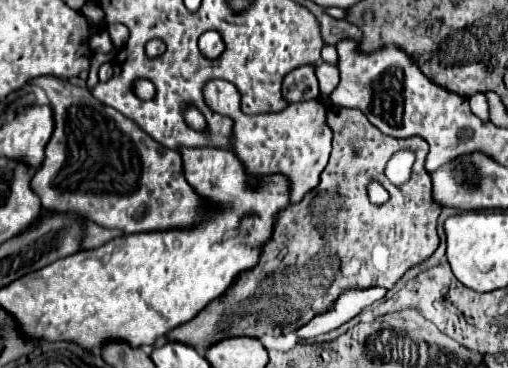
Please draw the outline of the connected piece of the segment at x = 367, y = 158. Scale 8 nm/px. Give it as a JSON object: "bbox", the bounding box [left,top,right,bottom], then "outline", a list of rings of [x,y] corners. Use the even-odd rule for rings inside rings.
{"bbox":[169,106,441,352],"outline":[[[331,106],[327,108],[327,122],[333,128],[333,152],[317,188],[305,194],[301,202],[293,204],[291,208],[279,214],[273,238],[265,246],[259,264],[253,270],[243,272],[239,280],[221,298],[213,300],[213,304],[207,304],[205,310],[201,310],[193,320],[189,320],[189,324],[181,324],[181,328],[169,332],[169,340],[185,342],[203,352],[213,342],[219,342],[229,336],[283,336],[291,330],[305,326],[313,316],[329,310],[329,306],[345,288],[369,288],[373,284],[391,288],[411,266],[423,262],[437,250],[437,218],[441,214],[441,204],[433,200],[433,180],[431,174],[425,172],[425,156],[429,154],[429,144],[425,144],[425,140],[421,140],[419,136],[403,140],[383,136],[383,132],[377,132],[377,128],[369,124],[367,116],[361,110]],[[401,148],[415,150],[417,160],[413,164],[411,180],[403,186],[393,186],[389,184],[389,178],[383,170],[391,154]],[[373,178],[379,180],[391,196],[389,202],[381,206],[371,204],[367,198],[367,184]],[[327,256],[339,256],[339,268],[327,268]]]}

